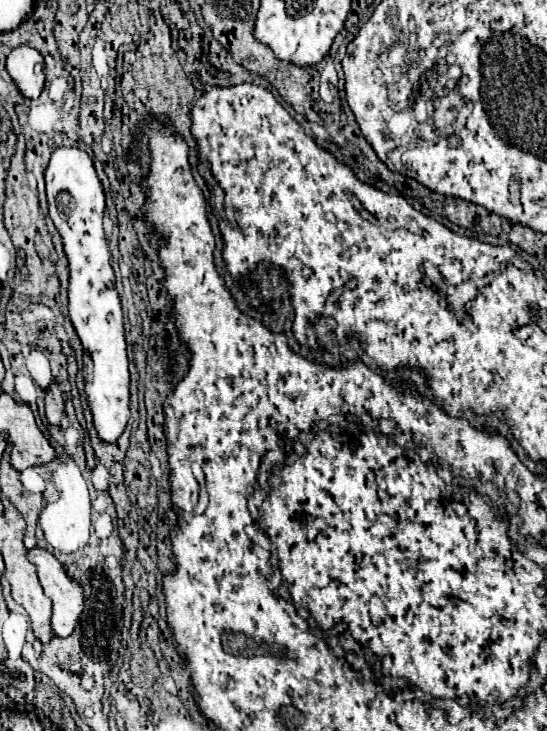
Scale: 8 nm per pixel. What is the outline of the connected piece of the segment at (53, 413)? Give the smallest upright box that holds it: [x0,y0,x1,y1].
[46,382,64,426]

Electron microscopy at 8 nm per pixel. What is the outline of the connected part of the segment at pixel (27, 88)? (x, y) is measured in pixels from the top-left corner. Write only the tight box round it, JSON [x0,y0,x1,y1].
[6,46,44,100]

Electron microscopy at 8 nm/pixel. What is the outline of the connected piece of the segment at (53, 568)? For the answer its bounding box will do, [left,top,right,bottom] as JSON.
[28,548,84,638]

